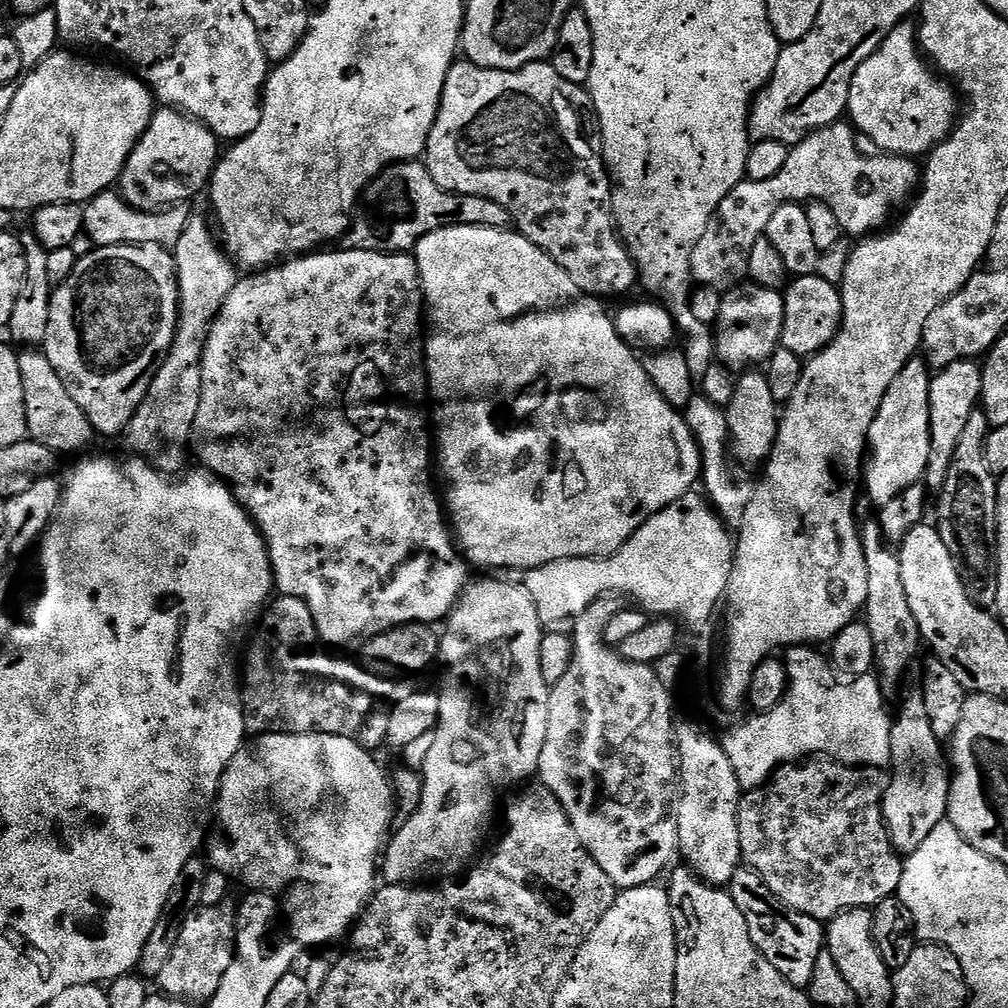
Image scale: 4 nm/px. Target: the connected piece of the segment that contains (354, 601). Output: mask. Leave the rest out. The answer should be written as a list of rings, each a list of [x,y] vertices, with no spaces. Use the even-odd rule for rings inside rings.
[[[355,246],[355,247],[356,247],[356,248],[344,248],[344,249],[342,249],[342,250],[341,250],[341,252],[324,252],[324,251],[328,251],[328,250],[313,250],[313,251],[311,251],[311,252],[309,252],[309,253],[307,253],[307,254],[301,254],[301,255],[298,255],[298,256],[293,256],[293,257],[291,257],[291,258],[288,258],[288,259],[285,259],[285,260],[284,260],[284,261],[283,261],[283,262],[277,262],[277,263],[275,263],[275,264],[273,264],[273,265],[271,265],[271,266],[269,266],[269,267],[267,267],[267,268],[265,268],[265,269],[263,269],[263,270],[256,270],[256,271],[253,271],[253,272],[252,272],[252,273],[251,273],[251,274],[248,274],[248,275],[245,275],[245,276],[248,276],[248,277],[246,277],[246,278],[245,278],[245,280],[244,280],[244,277],[243,277],[243,278],[240,278],[240,279],[237,279],[237,282],[236,282],[236,285],[235,285],[235,286],[234,286],[234,290],[230,290],[230,294],[229,294],[229,295],[228,295],[228,297],[227,297],[227,298],[226,298],[226,299],[224,299],[224,304],[223,304],[223,306],[221,306],[221,308],[220,308],[220,311],[219,311],[219,312],[217,312],[217,313],[216,313],[216,315],[215,315],[215,316],[213,316],[213,317],[212,317],[212,323],[211,323],[211,324],[209,324],[209,326],[208,326],[208,337],[207,337],[207,338],[206,338],[206,342],[205,342],[205,343],[204,343],[204,397],[203,397],[203,398],[202,398],[202,399],[201,399],[201,400],[200,400],[200,409],[199,409],[199,410],[198,410],[198,414],[197,414],[197,415],[196,415],[196,427],[195,427],[195,429],[194,429],[194,436],[195,436],[195,439],[196,439],[196,440],[197,440],[197,441],[198,441],[198,440],[199,440],[199,439],[200,439],[200,460],[201,460],[201,462],[202,462],[202,463],[204,463],[204,464],[201,464],[201,465],[203,465],[203,467],[204,467],[204,468],[205,468],[205,469],[207,469],[207,471],[209,471],[209,472],[211,472],[211,473],[212,473],[212,475],[213,475],[213,476],[215,476],[215,477],[217,477],[217,478],[219,478],[219,479],[221,479],[221,480],[223,480],[223,481],[224,481],[224,483],[225,483],[225,484],[227,484],[227,485],[228,485],[228,487],[229,487],[229,488],[231,488],[231,489],[232,489],[232,493],[234,493],[234,494],[235,494],[235,495],[236,495],[236,501],[238,501],[238,502],[239,502],[239,503],[240,503],[240,505],[241,505],[241,506],[243,506],[243,508],[244,508],[244,509],[246,509],[246,511],[248,511],[248,514],[249,514],[249,516],[251,516],[251,517],[252,517],[252,521],[254,521],[254,523],[255,523],[255,524],[256,524],[256,526],[257,526],[257,528],[259,528],[259,530],[260,530],[260,534],[261,534],[261,536],[263,536],[263,538],[264,538],[264,543],[265,543],[265,544],[267,544],[267,545],[268,545],[268,557],[269,557],[269,558],[270,558],[270,562],[271,562],[271,563],[272,563],[272,579],[273,579],[273,581],[274,581],[274,584],[275,584],[275,587],[276,587],[276,588],[277,588],[277,589],[278,589],[278,592],[279,592],[279,595],[280,595],[280,596],[293,596],[293,597],[294,597],[294,598],[298,598],[298,599],[299,599],[299,600],[302,600],[302,601],[304,601],[304,603],[305,603],[305,604],[307,604],[307,605],[308,605],[308,609],[309,609],[309,610],[311,610],[311,611],[312,611],[312,617],[313,617],[313,618],[314,618],[314,622],[315,622],[315,623],[316,623],[316,634],[317,634],[317,637],[319,637],[319,639],[320,639],[320,640],[321,640],[321,641],[323,641],[323,643],[324,643],[324,640],[325,640],[325,642],[326,642],[326,643],[328,643],[328,644],[352,644],[352,643],[354,643],[354,642],[355,642],[355,640],[357,640],[357,642],[360,642],[360,641],[363,641],[363,640],[364,640],[364,639],[365,639],[365,638],[371,638],[371,637],[374,637],[374,636],[380,636],[380,635],[382,635],[382,634],[383,634],[383,632],[388,632],[388,631],[390,631],[390,630],[391,630],[391,629],[392,629],[392,628],[402,628],[402,627],[404,627],[404,625],[406,625],[406,624],[427,624],[427,625],[429,625],[429,626],[436,626],[436,625],[439,625],[439,624],[440,624],[440,623],[441,623],[441,622],[444,622],[444,621],[447,621],[447,619],[448,619],[448,615],[449,615],[449,614],[451,614],[451,612],[452,612],[452,610],[453,610],[453,608],[455,608],[455,607],[456,607],[456,603],[457,603],[457,602],[459,602],[459,600],[460,600],[460,595],[462,595],[462,593],[463,593],[463,592],[464,592],[464,589],[465,589],[465,588],[467,588],[467,587],[468,587],[468,585],[469,585],[469,583],[470,583],[470,577],[468,577],[468,568],[469,568],[469,569],[470,569],[470,564],[469,564],[469,561],[468,561],[468,560],[467,560],[467,559],[465,559],[465,557],[464,557],[464,556],[463,556],[463,555],[462,555],[462,552],[461,552],[461,549],[460,549],[460,548],[459,548],[459,547],[457,547],[457,545],[456,545],[456,544],[455,544],[455,543],[454,543],[454,536],[453,536],[453,533],[452,533],[452,532],[451,532],[451,531],[450,531],[450,524],[449,524],[449,521],[448,521],[448,520],[447,520],[447,519],[446,519],[446,512],[445,512],[445,509],[444,509],[444,508],[443,508],[443,507],[442,507],[442,500],[441,500],[441,497],[440,497],[440,496],[439,496],[439,495],[438,495],[438,492],[435,492],[435,490],[434,490],[434,489],[432,489],[432,472],[431,472],[431,470],[430,470],[430,469],[428,469],[428,463],[430,463],[430,462],[431,462],[431,460],[432,460],[432,463],[433,463],[433,460],[434,460],[434,452],[433,452],[433,449],[432,449],[432,448],[431,448],[431,447],[430,447],[430,420],[429,420],[429,417],[428,417],[428,420],[427,420],[427,418],[426,418],[426,417],[424,417],[424,412],[423,412],[423,410],[422,410],[422,409],[420,409],[420,403],[422,403],[422,402],[423,402],[423,400],[426,400],[426,373],[425,373],[425,371],[424,371],[424,346],[423,346],[423,343],[422,343],[422,328],[421,328],[421,332],[420,332],[420,320],[421,320],[421,324],[422,324],[422,317],[423,317],[423,316],[424,316],[424,315],[425,315],[425,312],[426,312],[426,305],[425,305],[425,302],[424,302],[424,291],[422,291],[422,290],[421,290],[421,289],[420,289],[420,271],[419,271],[419,270],[418,270],[418,266],[417,266],[417,265],[416,265],[416,257],[415,257],[415,255],[412,255],[412,254],[409,254],[409,253],[407,253],[407,252],[386,252],[386,251],[383,251],[383,250],[373,250],[373,249],[371,249],[371,248],[369,248],[369,247],[367,247],[367,246]]]

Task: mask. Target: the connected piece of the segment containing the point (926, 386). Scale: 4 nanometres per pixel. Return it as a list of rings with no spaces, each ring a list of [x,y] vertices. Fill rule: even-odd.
[[[913,358],[910,362],[906,362],[906,366],[902,366],[898,378],[894,378],[894,382],[890,382],[890,390],[886,390],[886,398],[882,398],[882,406],[874,418],[874,426],[870,426],[862,484],[865,489],[868,487],[868,496],[876,503],[877,509],[884,508],[886,502],[898,498],[898,494],[902,494],[902,490],[921,483],[928,475],[928,463],[932,449],[932,427],[930,426],[932,378],[933,373],[923,359]]]

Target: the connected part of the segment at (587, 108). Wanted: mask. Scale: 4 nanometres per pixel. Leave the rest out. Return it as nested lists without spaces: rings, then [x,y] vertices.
[[[460,58],[453,63],[446,74],[446,82],[440,99],[440,109],[436,112],[434,124],[428,135],[426,149],[426,163],[434,182],[442,186],[448,192],[455,192],[462,196],[486,196],[489,200],[498,202],[513,218],[515,227],[521,236],[525,236],[530,242],[534,242],[550,258],[558,262],[574,278],[574,282],[583,292],[597,298],[604,296],[620,296],[628,292],[638,280],[636,263],[628,253],[628,247],[620,238],[616,227],[616,214],[612,210],[612,194],[614,185],[611,176],[608,175],[608,166],[604,162],[604,143],[600,137],[600,121],[596,118],[596,110],[592,107],[592,95],[587,87],[575,84],[573,80],[562,78],[558,70],[550,62],[535,62],[523,64],[520,68],[483,68],[473,60]]]

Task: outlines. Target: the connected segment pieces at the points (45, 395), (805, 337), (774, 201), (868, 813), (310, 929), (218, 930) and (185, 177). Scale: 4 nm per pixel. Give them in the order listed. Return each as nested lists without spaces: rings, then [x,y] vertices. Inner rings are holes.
[[[40,350],[21,351],[19,358],[28,436],[57,454],[82,451],[94,437],[92,423],[86,418],[82,406],[70,398],[70,390],[66,390],[62,378],[58,378],[54,366],[50,366],[50,358]]]
[[[819,274],[796,276],[787,285],[783,298],[784,325],[780,344],[794,350],[794,354],[802,358],[811,358],[817,352],[827,348],[840,331],[840,321],[844,318],[844,306],[839,287]]]
[[[837,122],[827,124],[816,132],[809,132],[803,140],[795,141],[789,147],[786,164],[770,178],[765,180],[741,180],[718,206],[716,213],[710,218],[702,238],[692,248],[692,278],[696,284],[714,286],[721,290],[735,288],[748,276],[750,266],[750,250],[754,242],[765,239],[770,218],[778,211],[778,206],[797,202],[826,201],[834,210],[841,229],[855,238],[863,238],[881,231],[897,215],[896,207],[907,205],[914,189],[921,183],[922,168],[911,155],[876,154],[867,156],[856,145],[858,132],[851,123]]]
[[[808,758],[803,762],[797,762],[791,766],[785,766],[773,775],[767,784],[761,788],[753,788],[743,793],[740,801],[740,841],[742,842],[743,863],[751,871],[756,872],[794,910],[798,910],[807,916],[813,916],[821,922],[831,922],[843,912],[851,908],[875,909],[884,900],[891,900],[899,893],[900,884],[904,881],[905,861],[898,851],[892,833],[888,829],[886,819],[886,801],[890,795],[890,776],[883,768],[866,768],[841,764],[839,760],[831,758]]]
[[[271,732],[269,736],[257,736],[251,742],[245,743],[239,754],[230,762],[220,783],[220,794],[216,797],[214,809],[214,820],[215,823],[216,820],[220,823],[220,829],[212,840],[211,867],[217,872],[225,872],[233,881],[241,880],[242,883],[249,884],[249,889],[279,894],[282,897],[282,908],[286,913],[286,920],[288,916],[289,922],[292,923],[290,932],[297,945],[305,944],[308,948],[320,950],[325,946],[335,945],[335,940],[343,941],[351,933],[356,921],[360,919],[360,913],[372,899],[373,891],[377,887],[378,861],[381,859],[382,849],[389,839],[390,829],[394,824],[394,797],[389,777],[386,772],[384,776],[379,762],[372,756],[375,755],[369,749],[354,743],[350,738],[338,738],[317,732],[309,736]]]
[[[225,902],[218,906],[205,908],[200,906],[187,913],[174,944],[173,956],[163,967],[158,979],[159,991],[175,1000],[207,1002],[222,986],[222,978],[226,970],[230,970],[230,962],[236,953],[236,914],[235,903]]]
[[[167,106],[153,111],[152,121],[133,146],[120,172],[120,195],[132,207],[141,210],[158,210],[162,204],[190,199],[192,192],[211,181],[212,170],[218,159],[216,144],[218,137],[195,116]]]

